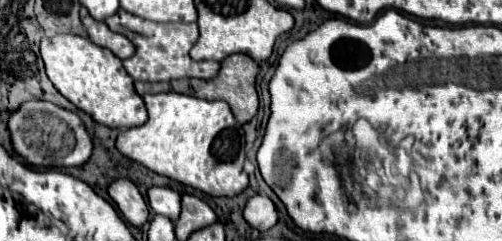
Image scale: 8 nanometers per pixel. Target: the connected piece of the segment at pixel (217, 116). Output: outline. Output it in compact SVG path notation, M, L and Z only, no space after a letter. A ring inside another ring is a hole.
M179 93L143 95L143 101L149 111L149 121L141 127L125 129L117 137L117 149L125 157L145 165L147 169L159 175L165 175L183 185L195 187L213 197L235 197L247 189L249 177L243 169L245 133L225 101L205 101L205 99L197 99L191 95L179 95Z

